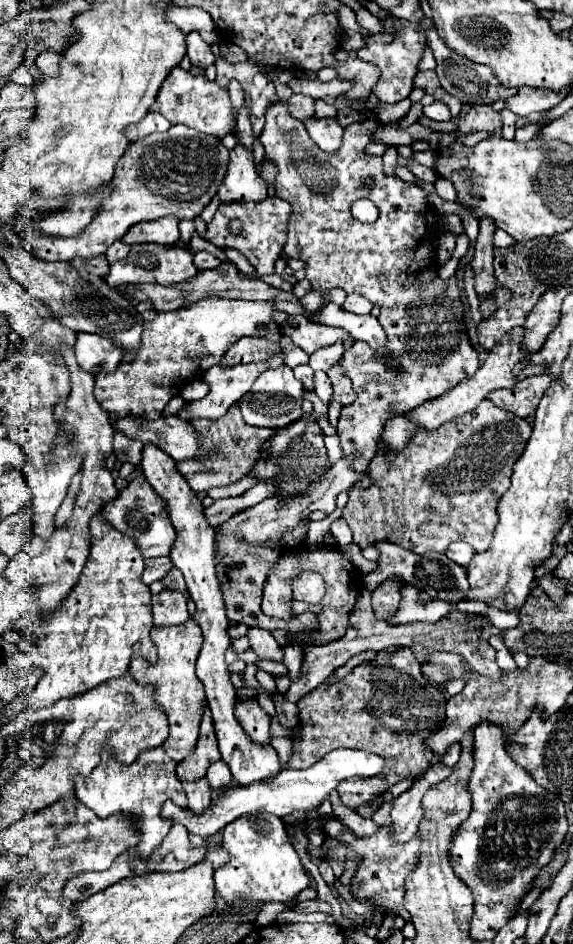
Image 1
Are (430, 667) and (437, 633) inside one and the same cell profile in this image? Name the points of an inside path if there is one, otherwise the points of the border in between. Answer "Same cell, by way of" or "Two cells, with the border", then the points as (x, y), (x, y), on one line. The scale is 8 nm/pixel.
Two cells, with the border (420, 664), (427, 660), (429, 654), (444, 649), (459, 653), (459, 656), (466, 660), (466, 665), (470, 666), (473, 672)

